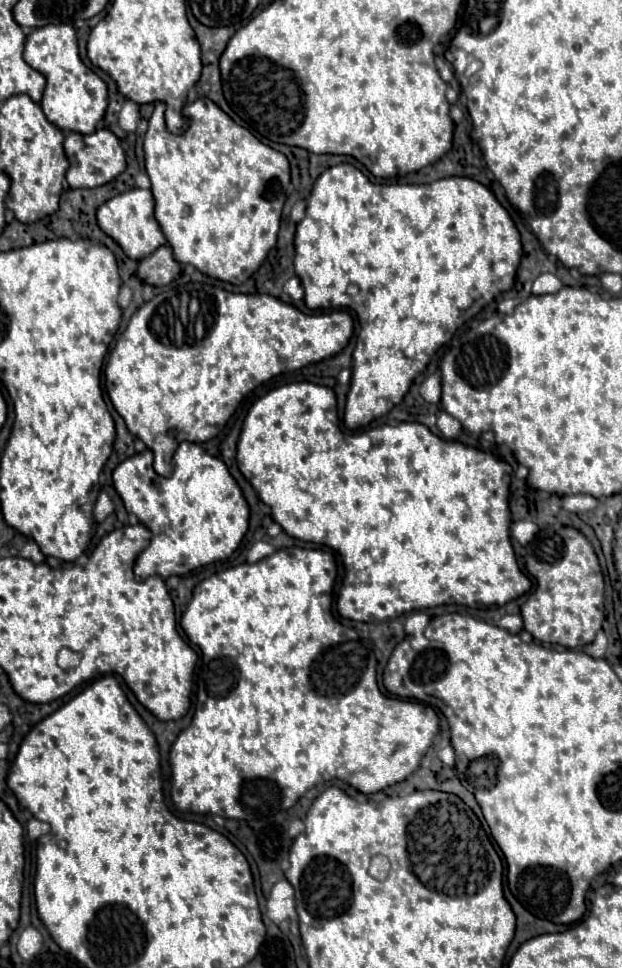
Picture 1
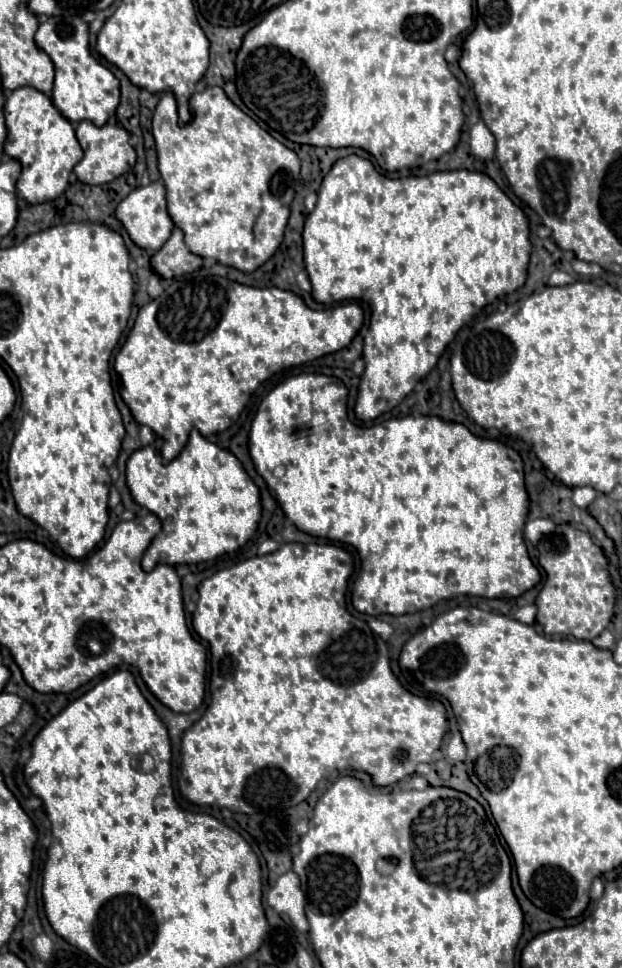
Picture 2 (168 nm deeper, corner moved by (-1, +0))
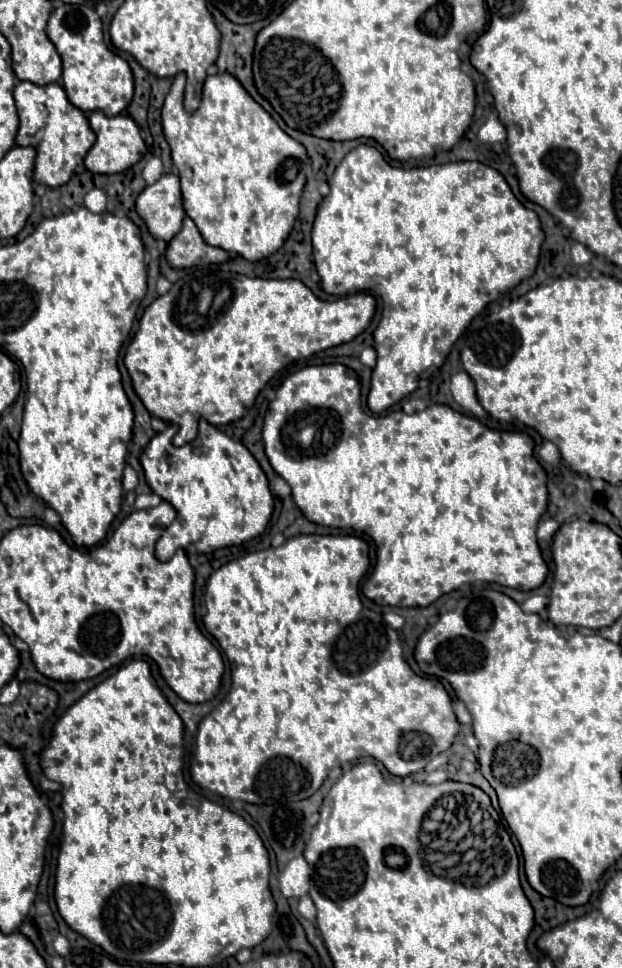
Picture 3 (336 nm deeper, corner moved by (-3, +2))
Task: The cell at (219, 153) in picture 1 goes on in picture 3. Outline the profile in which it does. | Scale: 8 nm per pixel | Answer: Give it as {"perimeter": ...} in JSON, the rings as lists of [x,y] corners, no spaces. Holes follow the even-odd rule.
{"perimeter":[[[177,74],[161,110],[163,132],[171,146],[173,164],[179,170],[185,212],[197,224],[201,236],[211,246],[221,246],[231,254],[239,254],[251,262],[277,252],[287,240],[295,218],[299,214],[299,198],[307,180],[309,158],[305,146],[293,140],[273,116],[257,104],[249,92],[231,74],[213,74],[205,80],[203,100],[199,108],[189,114],[183,108],[185,74]]]}

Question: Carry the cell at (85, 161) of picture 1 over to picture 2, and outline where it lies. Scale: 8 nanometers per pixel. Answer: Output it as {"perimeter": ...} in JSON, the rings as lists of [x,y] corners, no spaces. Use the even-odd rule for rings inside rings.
{"perimeter":[[[83,120],[77,126],[77,140],[83,148],[83,160],[75,166],[73,172],[85,184],[111,182],[135,166],[135,150],[129,144],[129,134],[125,128],[121,128],[117,124],[105,124],[99,128],[99,126],[93,126],[91,122]]]}

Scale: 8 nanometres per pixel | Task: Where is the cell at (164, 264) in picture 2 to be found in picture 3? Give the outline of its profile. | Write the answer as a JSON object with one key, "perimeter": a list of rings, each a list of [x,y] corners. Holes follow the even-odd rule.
{"perimeter":[[[187,216],[183,220],[181,232],[167,244],[167,260],[173,268],[191,268],[199,264],[221,264],[229,260],[223,248],[209,246],[195,222]]]}

